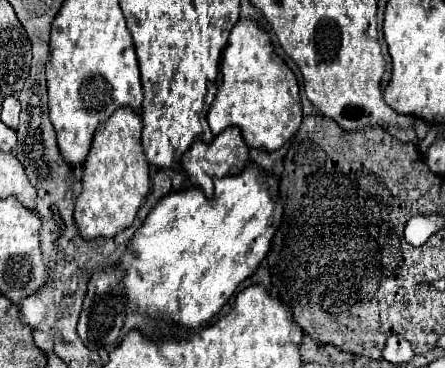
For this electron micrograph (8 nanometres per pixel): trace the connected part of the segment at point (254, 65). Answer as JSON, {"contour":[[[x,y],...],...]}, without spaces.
{"contour":[[[239,20],[223,52],[219,92],[207,114],[209,128],[217,136],[225,128],[237,126],[249,148],[273,152],[297,134],[301,120],[301,94],[295,74],[275,54],[267,32],[251,20]]]}

